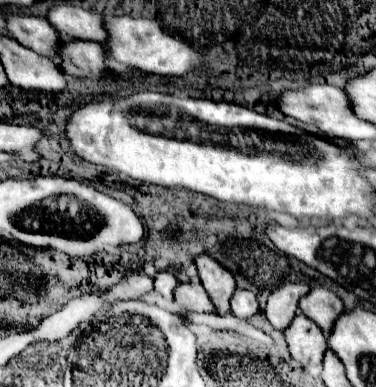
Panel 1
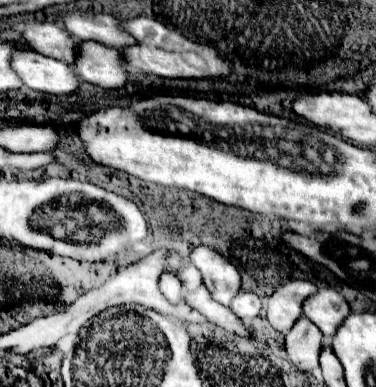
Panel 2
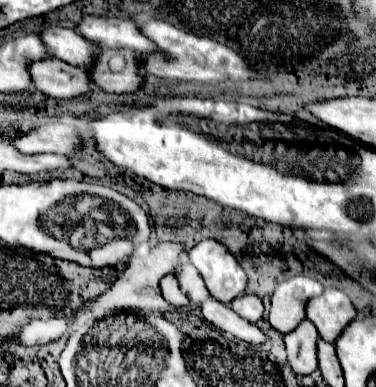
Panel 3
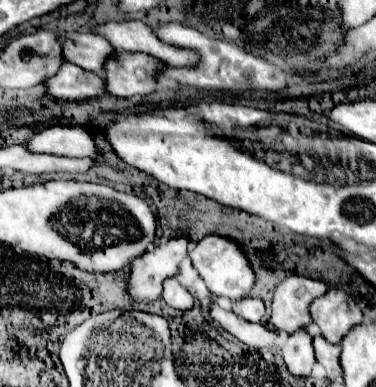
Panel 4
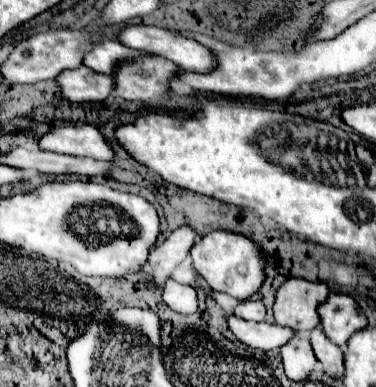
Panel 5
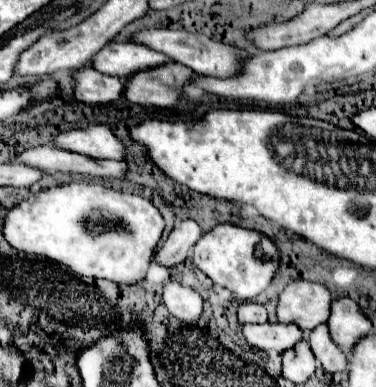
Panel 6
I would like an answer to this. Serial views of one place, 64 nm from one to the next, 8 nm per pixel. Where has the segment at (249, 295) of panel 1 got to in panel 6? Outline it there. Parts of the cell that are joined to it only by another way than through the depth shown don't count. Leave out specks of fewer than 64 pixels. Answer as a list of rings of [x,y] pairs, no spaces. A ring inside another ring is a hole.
[[[254,302],[242,304],[238,308],[238,322],[240,324],[254,324],[254,322],[264,324],[264,322],[268,322],[268,312],[266,312],[264,306],[254,304]]]

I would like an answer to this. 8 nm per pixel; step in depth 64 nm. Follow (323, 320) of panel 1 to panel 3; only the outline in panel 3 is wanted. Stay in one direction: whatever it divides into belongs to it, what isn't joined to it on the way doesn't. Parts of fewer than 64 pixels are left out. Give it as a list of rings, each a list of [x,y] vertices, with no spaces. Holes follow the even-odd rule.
[[[326,288],[320,296],[308,300],[306,316],[318,328],[320,338],[324,338],[326,342],[336,342],[348,322],[356,320],[358,312],[342,290]]]

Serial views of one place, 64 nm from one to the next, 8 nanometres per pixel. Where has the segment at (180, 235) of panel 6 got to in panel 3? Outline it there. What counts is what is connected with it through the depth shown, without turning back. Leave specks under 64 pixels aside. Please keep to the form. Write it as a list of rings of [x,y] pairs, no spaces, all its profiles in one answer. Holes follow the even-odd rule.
[[[162,242],[154,250],[150,250],[150,254],[146,254],[146,256],[132,256],[128,260],[124,272],[114,280],[112,288],[108,292],[104,292],[96,302],[92,302],[88,306],[88,310],[96,312],[97,318],[122,310],[136,310],[138,314],[166,310],[168,304],[164,302],[164,298],[160,294],[160,280],[162,280],[162,276],[166,276],[168,272],[174,270],[174,266],[176,266],[178,258],[184,254],[184,250],[186,250],[184,244],[180,244],[180,242]]]

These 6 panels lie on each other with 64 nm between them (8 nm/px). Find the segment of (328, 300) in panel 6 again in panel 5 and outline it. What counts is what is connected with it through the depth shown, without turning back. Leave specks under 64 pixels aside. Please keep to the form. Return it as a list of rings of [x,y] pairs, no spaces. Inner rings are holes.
[[[288,278],[280,290],[276,292],[276,302],[274,302],[274,320],[280,326],[290,326],[292,330],[306,334],[312,328],[316,328],[320,324],[320,314],[317,308],[324,302],[324,298],[328,298],[330,290],[326,284],[322,282],[308,282],[304,278]]]

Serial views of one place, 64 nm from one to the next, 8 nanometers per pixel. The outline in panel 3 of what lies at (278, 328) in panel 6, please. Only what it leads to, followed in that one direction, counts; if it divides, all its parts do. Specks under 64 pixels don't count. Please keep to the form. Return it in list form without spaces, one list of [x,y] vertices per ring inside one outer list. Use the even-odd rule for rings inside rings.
[[[214,298],[206,299],[200,308],[203,317],[216,328],[220,328],[248,344],[264,344],[268,340],[268,336],[258,328],[258,324],[250,324],[248,320],[240,318],[236,312],[232,312],[228,306],[220,304]]]

